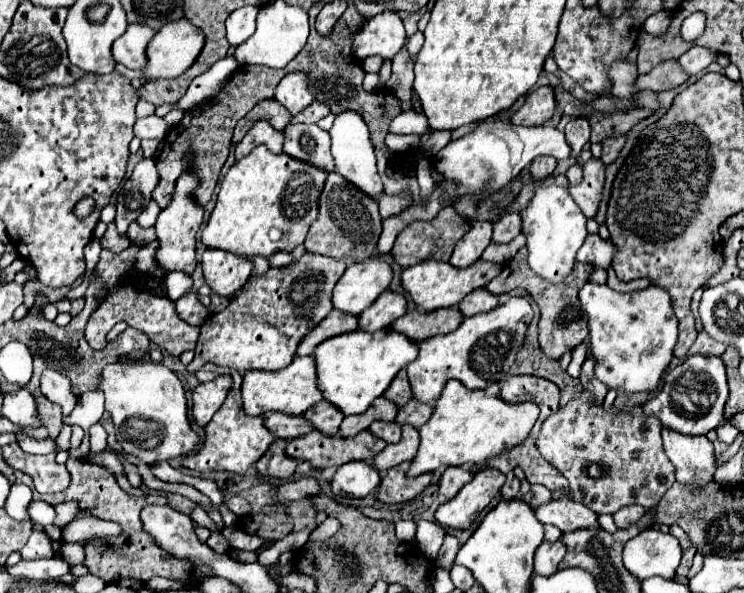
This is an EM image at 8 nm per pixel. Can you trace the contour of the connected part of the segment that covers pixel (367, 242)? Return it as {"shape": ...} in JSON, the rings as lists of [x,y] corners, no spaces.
{"shape":[[[329,173],[319,197],[319,217],[313,221],[313,227],[309,229],[309,235],[305,239],[307,251],[333,259],[349,259],[353,263],[361,263],[371,257],[379,235],[381,221],[377,203],[361,195],[361,191],[357,191],[357,187],[353,187],[341,175]]]}

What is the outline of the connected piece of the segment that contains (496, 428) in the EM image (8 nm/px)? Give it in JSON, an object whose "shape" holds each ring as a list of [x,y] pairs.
{"shape":[[[455,379],[447,381],[441,391],[431,419],[419,427],[419,449],[407,471],[409,477],[433,473],[439,467],[455,465],[481,465],[485,459],[521,443],[539,417],[535,403],[509,405],[497,397],[485,397],[483,391],[465,391]]]}

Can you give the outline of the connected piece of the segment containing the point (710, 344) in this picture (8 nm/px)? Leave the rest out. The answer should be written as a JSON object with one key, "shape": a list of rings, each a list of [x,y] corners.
{"shape":[[[701,331],[697,335],[697,339],[695,339],[695,343],[691,345],[689,355],[693,355],[693,353],[701,353],[701,355],[721,355],[725,349],[727,349],[725,343],[719,343],[715,339],[711,339],[705,331]]]}

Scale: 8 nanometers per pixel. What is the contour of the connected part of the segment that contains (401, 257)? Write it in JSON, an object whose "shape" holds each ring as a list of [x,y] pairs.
{"shape":[[[445,207],[437,213],[435,219],[431,221],[413,221],[409,227],[405,227],[401,231],[401,235],[397,237],[393,249],[391,249],[391,255],[393,259],[401,265],[401,267],[411,267],[411,265],[417,265],[421,261],[427,261],[427,259],[437,259],[437,261],[449,261],[451,253],[453,253],[453,247],[455,243],[471,229],[471,221],[465,221],[461,219],[451,207]]]}

